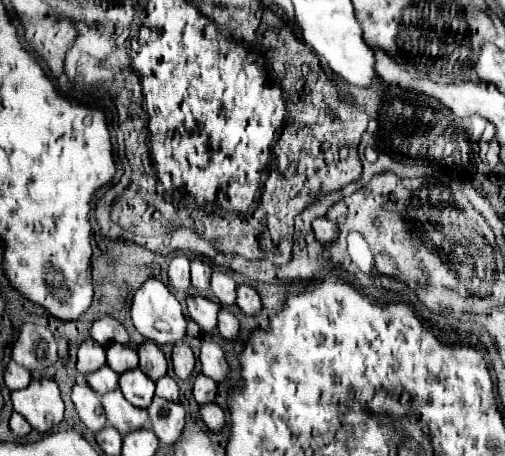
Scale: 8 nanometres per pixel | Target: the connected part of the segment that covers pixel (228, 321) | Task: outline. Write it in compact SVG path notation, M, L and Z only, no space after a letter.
M219 309L219 313L217 313L217 329L223 335L223 339L233 341L239 335L239 321L231 311Z

